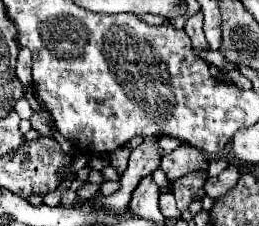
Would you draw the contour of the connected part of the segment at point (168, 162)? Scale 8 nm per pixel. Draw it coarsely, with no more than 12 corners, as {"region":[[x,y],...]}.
{"region":[[195,147],[161,157],[169,181],[205,171],[209,157]]}

